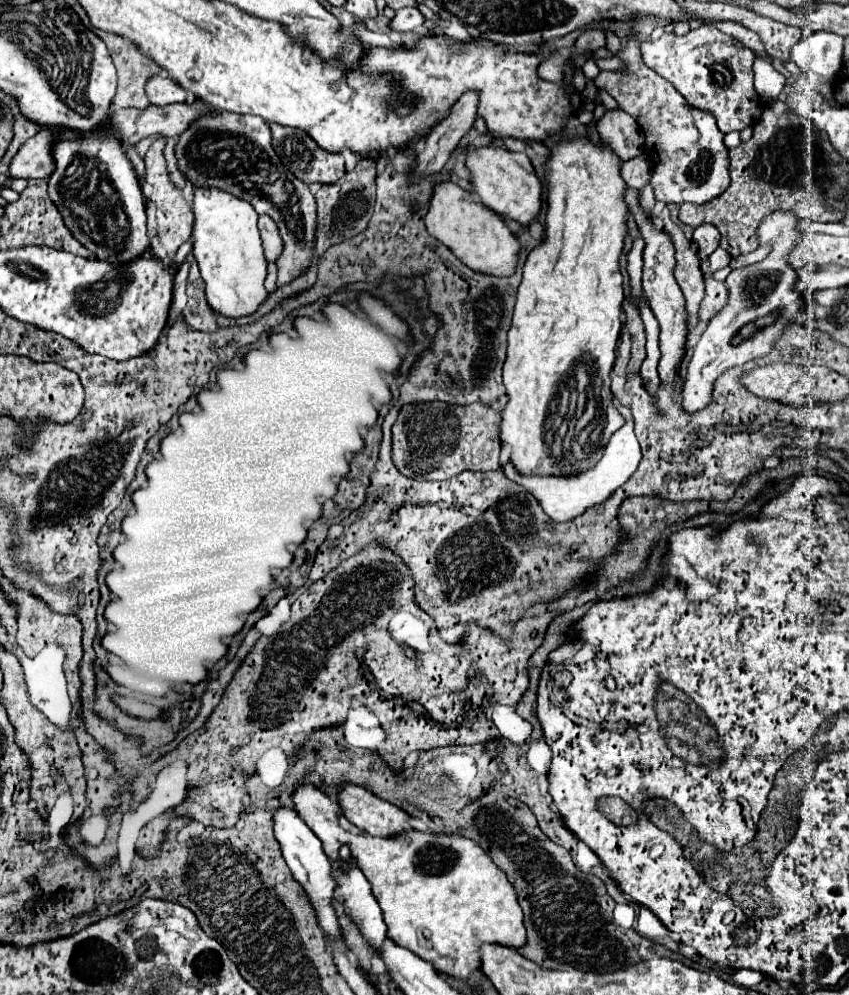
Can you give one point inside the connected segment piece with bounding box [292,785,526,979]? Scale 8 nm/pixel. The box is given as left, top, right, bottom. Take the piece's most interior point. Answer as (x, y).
(442, 897)

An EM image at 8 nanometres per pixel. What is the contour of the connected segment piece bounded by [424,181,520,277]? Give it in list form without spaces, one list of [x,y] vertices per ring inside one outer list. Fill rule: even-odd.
[[[442,181],[434,185],[424,223],[430,235],[448,245],[452,253],[470,269],[498,277],[514,273],[520,243],[504,225],[498,213],[494,213],[482,203],[474,203],[474,195],[456,185],[454,181]]]

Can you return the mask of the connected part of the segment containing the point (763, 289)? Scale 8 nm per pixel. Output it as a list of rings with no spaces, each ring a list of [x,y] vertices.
[[[774,211],[766,215],[756,229],[756,237],[760,247],[770,247],[768,257],[760,263],[734,269],[726,277],[728,301],[724,309],[708,321],[686,365],[686,383],[682,393],[682,405],[686,411],[698,411],[706,407],[710,401],[712,383],[718,375],[730,367],[744,365],[752,359],[768,355],[776,347],[776,341],[782,337],[786,327],[798,321],[802,313],[806,313],[808,299],[804,293],[796,291],[798,273],[788,263],[788,255],[804,235],[798,225],[800,217],[790,211]]]

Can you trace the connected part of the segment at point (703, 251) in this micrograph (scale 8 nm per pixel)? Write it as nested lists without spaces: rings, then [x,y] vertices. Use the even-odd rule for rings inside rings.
[[[698,225],[694,229],[694,241],[698,243],[698,251],[700,251],[700,257],[708,257],[716,247],[718,247],[718,241],[720,241],[720,233],[714,229],[714,225]]]

